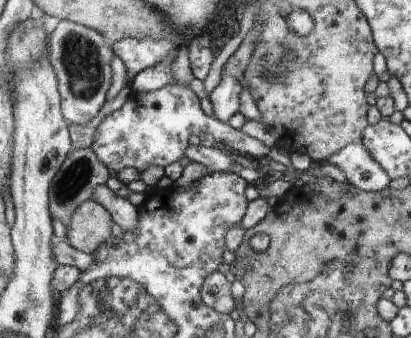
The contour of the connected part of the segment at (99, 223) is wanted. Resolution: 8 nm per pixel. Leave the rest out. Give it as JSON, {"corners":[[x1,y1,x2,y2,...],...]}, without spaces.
{"corners":[[94,199,84,201,66,227,66,239,75,249,94,254,101,244,111,239,112,220,112,214,104,205]]}

